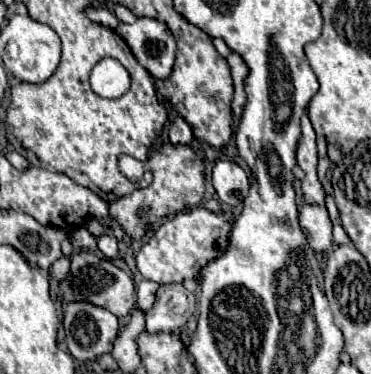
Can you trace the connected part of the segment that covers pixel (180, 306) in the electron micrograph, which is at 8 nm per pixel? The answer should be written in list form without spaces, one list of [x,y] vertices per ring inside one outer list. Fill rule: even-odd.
[[[166,284],[156,292],[154,306],[146,312],[148,332],[176,332],[196,310],[196,296],[184,284]]]

